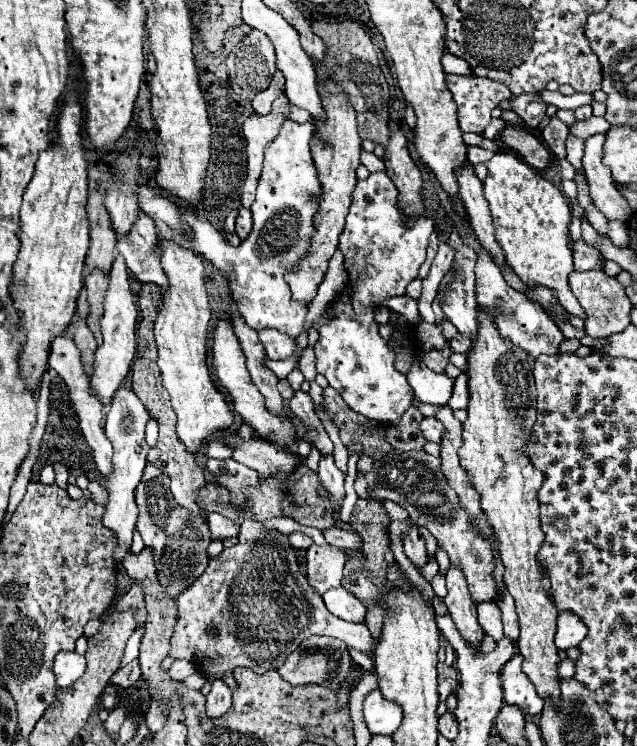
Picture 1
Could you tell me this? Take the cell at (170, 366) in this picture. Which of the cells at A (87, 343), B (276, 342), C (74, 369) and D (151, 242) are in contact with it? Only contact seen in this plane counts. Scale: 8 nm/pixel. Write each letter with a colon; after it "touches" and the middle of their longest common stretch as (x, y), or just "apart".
A: apart
B: apart
C: apart
D: touches (162, 266)

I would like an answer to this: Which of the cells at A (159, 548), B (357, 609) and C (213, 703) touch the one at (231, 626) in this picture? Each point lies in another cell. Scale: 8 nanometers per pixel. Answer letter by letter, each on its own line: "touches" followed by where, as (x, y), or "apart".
A: touches (194, 580)
B: touches (336, 615)
C: touches (223, 682)

